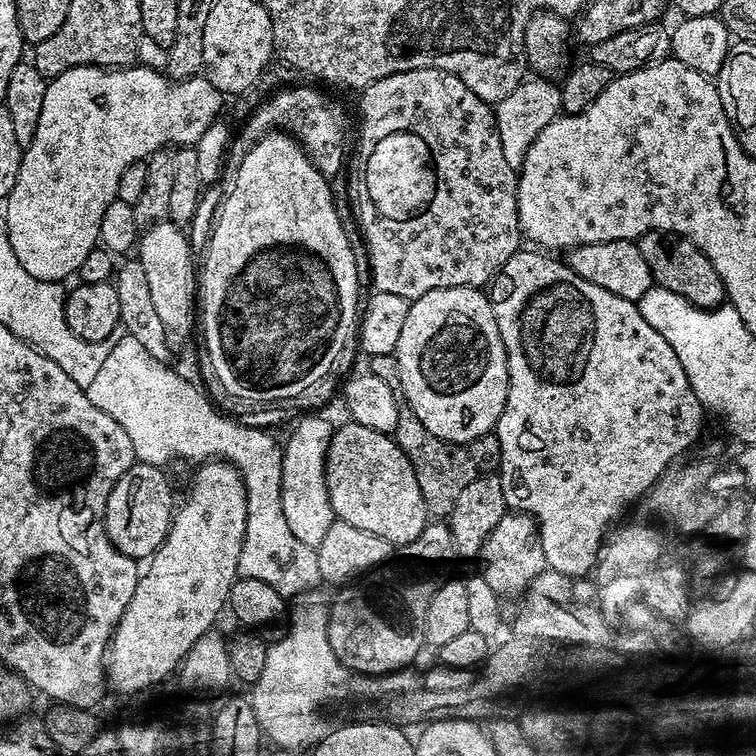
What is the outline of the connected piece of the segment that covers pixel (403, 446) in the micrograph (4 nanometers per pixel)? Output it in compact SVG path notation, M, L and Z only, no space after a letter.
M407 406L398 410L398 426L394 433L396 445L410 458L414 466L414 478L418 478L418 490L422 490L422 502L429 517L447 518L454 510L454 502L462 495L462 489L474 478L495 473L500 466L500 439L494 434L479 436L465 444L452 444L438 438L422 426L418 414Z

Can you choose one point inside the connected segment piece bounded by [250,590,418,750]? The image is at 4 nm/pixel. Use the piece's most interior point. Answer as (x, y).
(302, 675)

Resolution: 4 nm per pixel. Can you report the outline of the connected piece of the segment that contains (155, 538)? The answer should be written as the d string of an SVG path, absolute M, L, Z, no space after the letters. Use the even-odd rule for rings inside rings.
M133 463L131 468L118 478L110 490L106 502L104 525L110 542L131 560L144 562L160 549L168 537L174 515L172 504L172 484L163 467L150 464Z

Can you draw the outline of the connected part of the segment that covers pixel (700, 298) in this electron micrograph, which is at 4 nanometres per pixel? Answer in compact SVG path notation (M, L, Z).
M655 230L645 232L638 243L642 258L646 258L646 266L650 266L652 279L659 287L674 290L674 294L682 294L682 298L699 308L719 308L725 303L726 293L722 278L718 270L714 270L710 258L706 258L706 254L697 244L677 232Z

